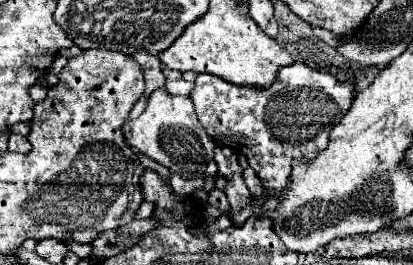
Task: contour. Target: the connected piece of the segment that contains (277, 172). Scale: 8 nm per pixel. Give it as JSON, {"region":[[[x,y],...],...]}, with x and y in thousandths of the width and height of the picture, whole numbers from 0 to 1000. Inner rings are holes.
{"region":[[[731,238],[678,253],[654,328],[581,328],[523,283],[484,275],[465,343],[465,389],[499,502],[528,547],[552,547],[591,585],[639,691],[649,721],[639,804],[673,789],[668,736],[702,691],[707,608],[765,600],[794,547],[804,479],[847,411],[852,374],[857,328],[847,313],[818,313],[809,283],[760,268]]]}

